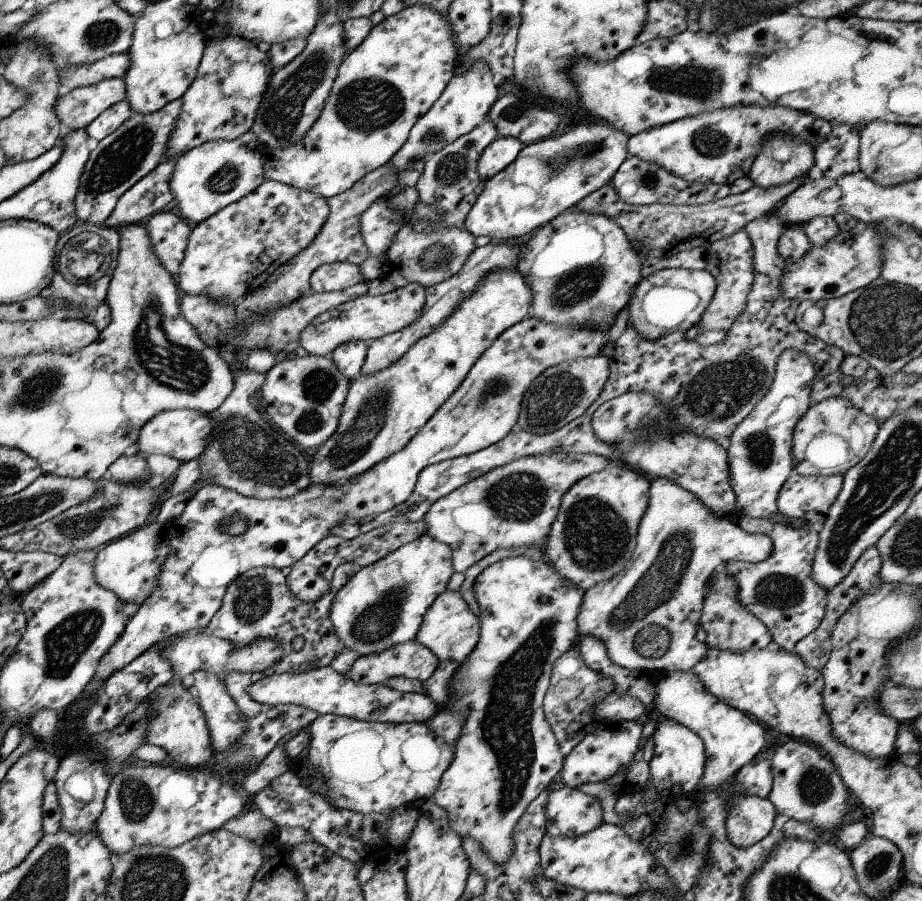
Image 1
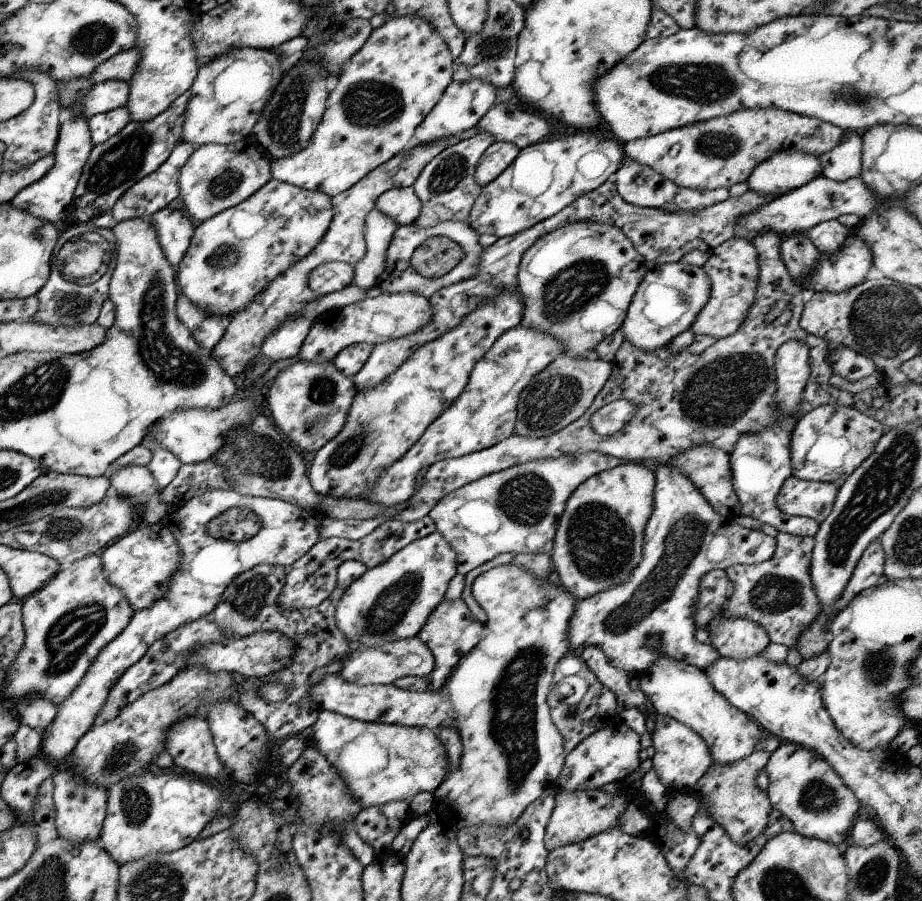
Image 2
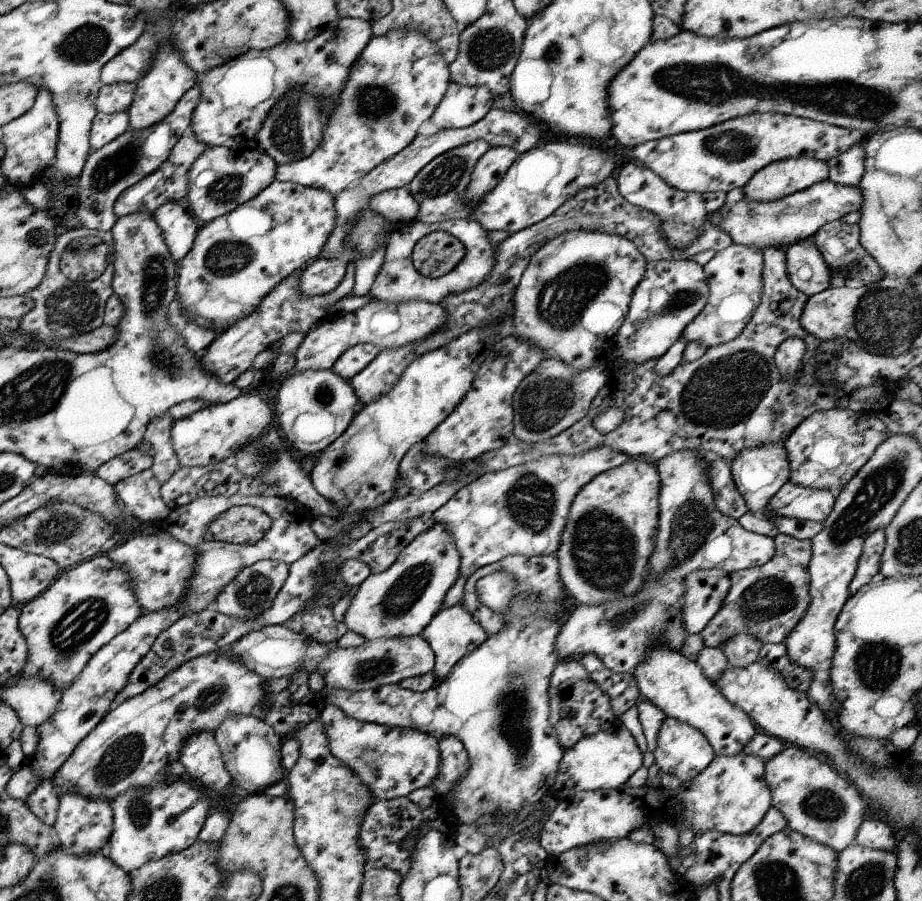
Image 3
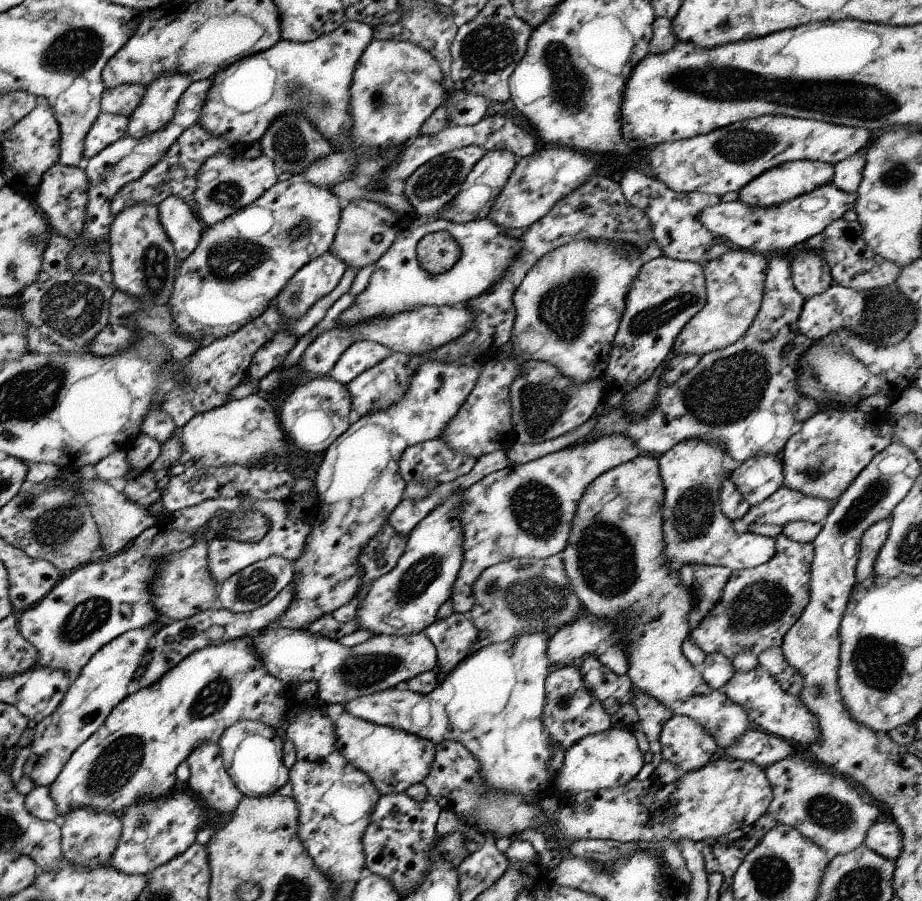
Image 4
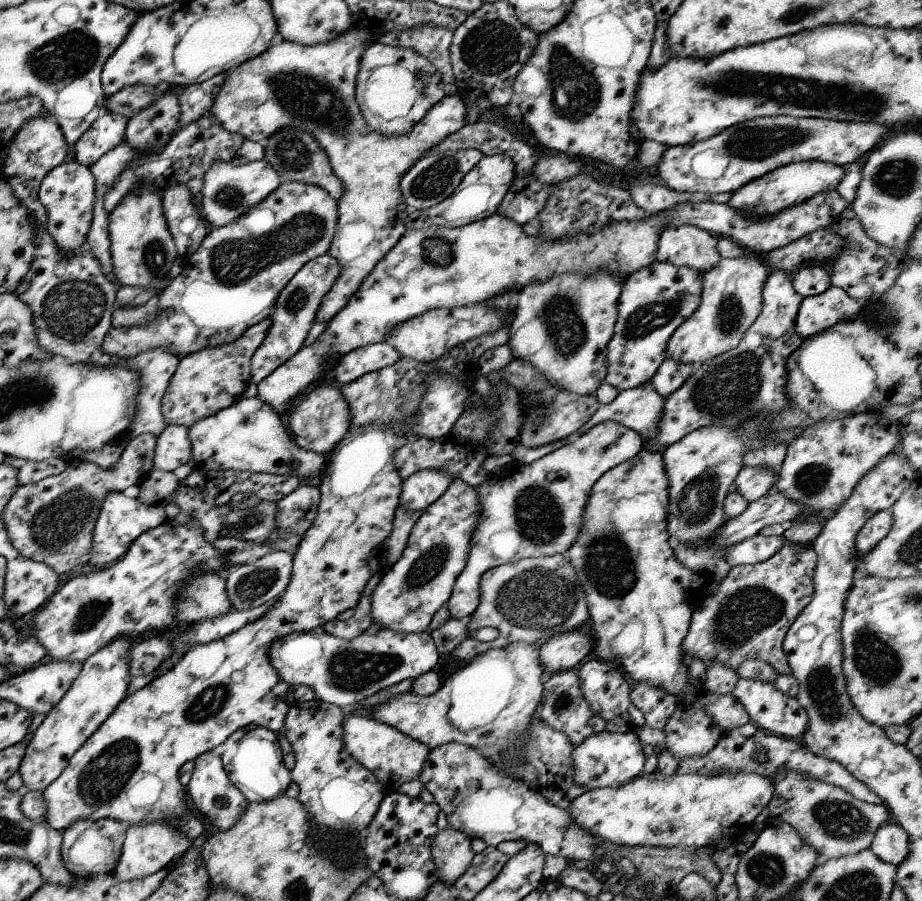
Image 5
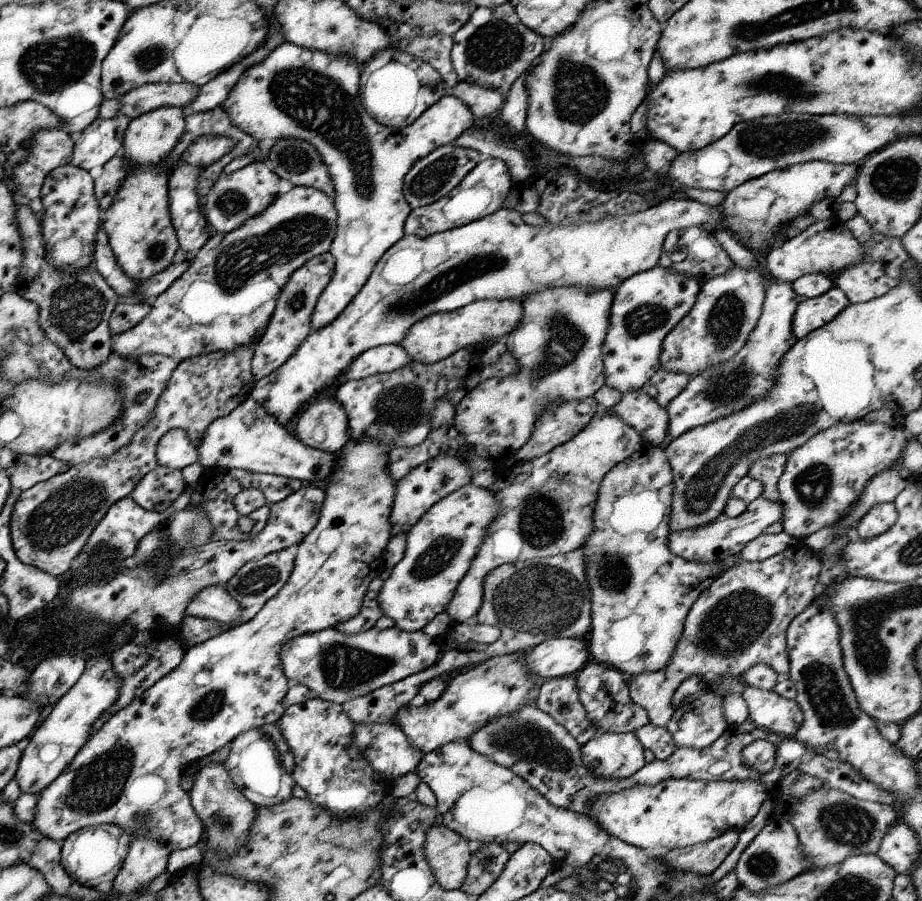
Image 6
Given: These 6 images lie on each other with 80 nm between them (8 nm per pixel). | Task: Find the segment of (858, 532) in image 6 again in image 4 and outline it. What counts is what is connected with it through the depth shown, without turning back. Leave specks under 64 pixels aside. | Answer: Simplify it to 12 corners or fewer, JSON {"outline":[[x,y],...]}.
{"outline":[[889,516],[860,536],[855,583],[874,574],[874,558],[889,528]]}

